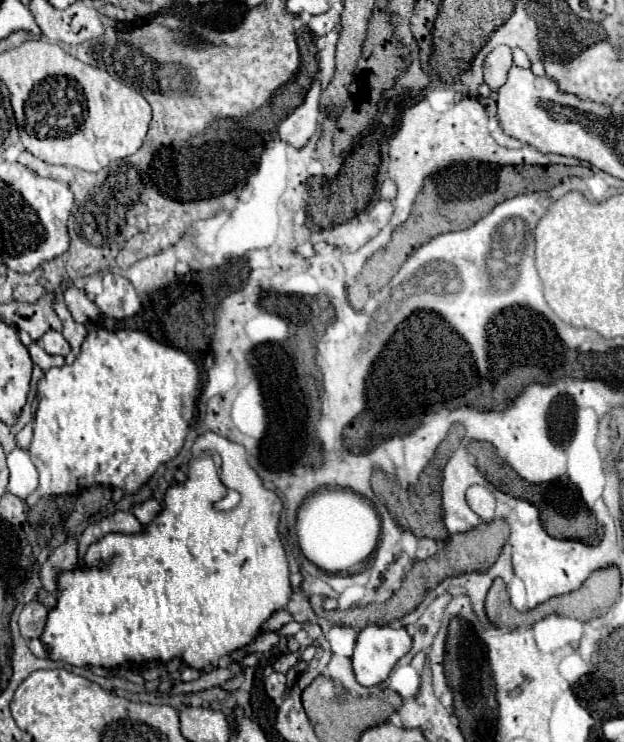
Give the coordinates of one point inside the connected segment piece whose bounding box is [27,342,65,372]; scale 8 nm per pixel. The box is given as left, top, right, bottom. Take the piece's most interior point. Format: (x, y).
(38, 355)

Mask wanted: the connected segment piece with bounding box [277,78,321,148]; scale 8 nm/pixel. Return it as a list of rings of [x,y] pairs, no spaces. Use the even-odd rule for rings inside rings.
[[[315,78],[311,88],[307,90],[303,104],[297,106],[289,116],[285,116],[281,120],[281,124],[277,126],[277,130],[285,142],[301,148],[315,134],[317,124],[319,124],[317,122],[319,94],[321,94],[321,84],[319,84],[319,78]]]

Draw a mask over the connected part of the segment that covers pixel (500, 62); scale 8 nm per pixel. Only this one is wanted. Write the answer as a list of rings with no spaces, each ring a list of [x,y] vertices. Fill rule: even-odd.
[[[497,46],[483,62],[483,74],[489,88],[493,90],[501,88],[501,84],[505,84],[507,80],[507,72],[511,66],[513,66],[511,50],[507,46]]]

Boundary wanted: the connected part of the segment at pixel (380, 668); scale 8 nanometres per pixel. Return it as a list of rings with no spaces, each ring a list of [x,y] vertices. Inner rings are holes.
[[[379,624],[365,626],[363,630],[359,630],[355,650],[353,650],[353,656],[351,656],[357,682],[361,686],[381,684],[389,676],[389,672],[397,664],[397,660],[403,658],[409,650],[411,650],[411,636],[407,634],[407,630],[403,626],[399,626],[399,628],[389,626],[389,624],[387,626],[379,626]]]

